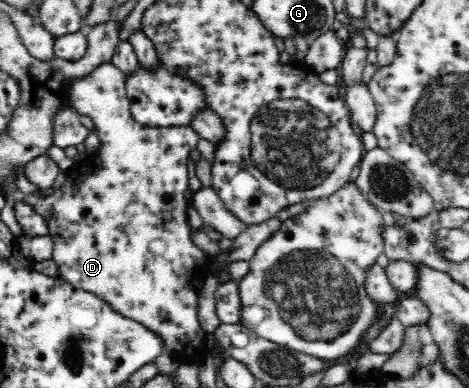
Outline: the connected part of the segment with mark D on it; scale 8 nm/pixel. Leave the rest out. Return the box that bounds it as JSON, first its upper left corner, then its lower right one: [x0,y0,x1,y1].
[21,63,211,365]

